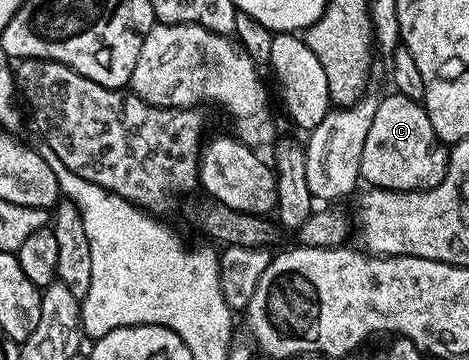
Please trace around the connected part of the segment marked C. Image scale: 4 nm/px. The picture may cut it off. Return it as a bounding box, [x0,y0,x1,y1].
[360,92,448,190]

